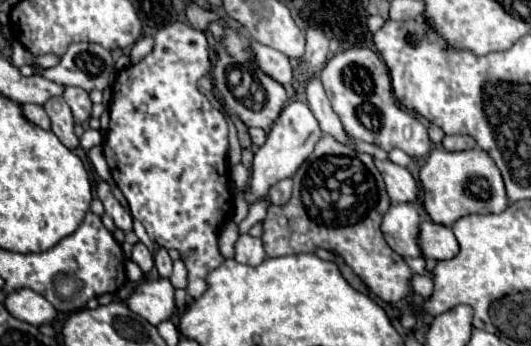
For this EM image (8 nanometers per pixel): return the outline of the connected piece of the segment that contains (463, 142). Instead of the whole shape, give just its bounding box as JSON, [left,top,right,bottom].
[443,135,475,151]

